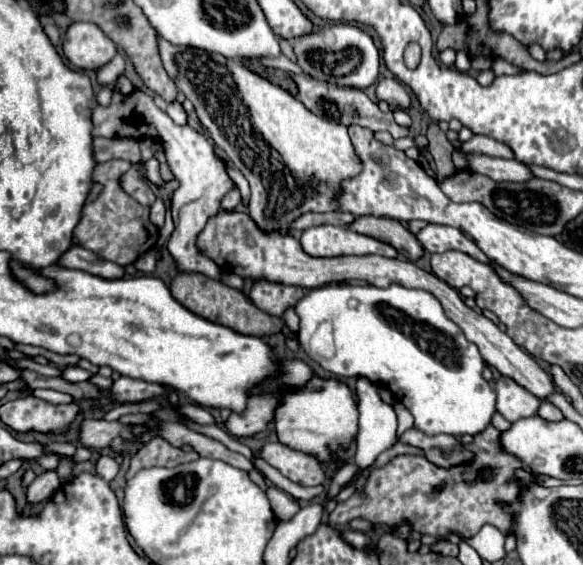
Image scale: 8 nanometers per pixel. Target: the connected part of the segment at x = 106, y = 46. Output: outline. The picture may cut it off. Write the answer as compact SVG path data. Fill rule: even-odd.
M85 21L69 25L63 51L65 57L79 69L101 69L117 53L115 43L95 23Z

